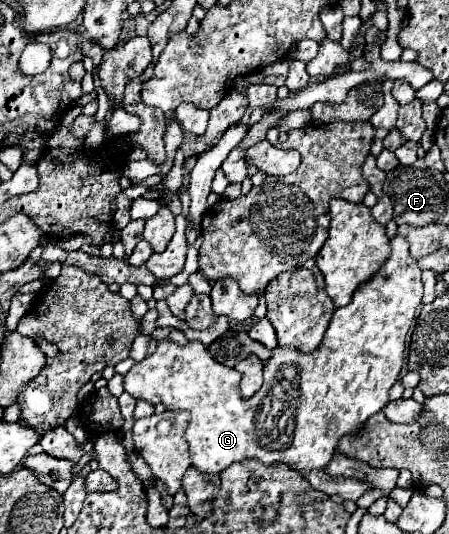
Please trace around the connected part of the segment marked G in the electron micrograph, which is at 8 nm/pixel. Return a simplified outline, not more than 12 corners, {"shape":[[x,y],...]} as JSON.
{"shape":[[405,237],[253,399],[197,341],[127,393],[191,413],[209,477],[325,469],[389,403],[423,283]]}

